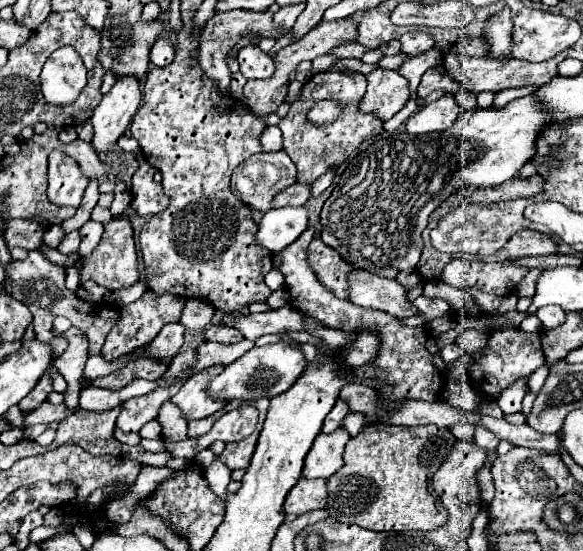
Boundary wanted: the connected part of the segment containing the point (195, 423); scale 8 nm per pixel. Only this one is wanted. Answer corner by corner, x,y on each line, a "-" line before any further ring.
229,403
215,414
212,414
212,416
206,416
206,418
200,418
200,420
190,420
190,422
188,422
188,436
190,436
190,438
198,438
198,436
208,434
208,432
212,430
212,424
214,424
218,416
223,415
228,410

